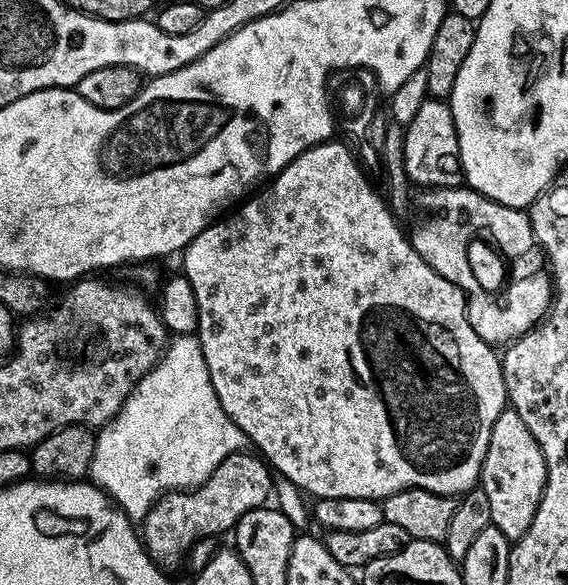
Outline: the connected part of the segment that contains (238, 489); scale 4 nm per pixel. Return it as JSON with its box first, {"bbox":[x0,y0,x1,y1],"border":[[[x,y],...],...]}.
{"bbox":[141,451,272,567],"border":[[[244,451],[229,455],[205,484],[186,491],[166,492],[154,503],[141,522],[143,548],[160,567],[168,567],[174,561],[181,560],[183,552],[198,537],[211,537],[214,533],[225,532],[226,529],[227,532],[234,530],[241,515],[251,509],[264,508],[272,496],[267,489],[267,478],[272,475],[268,463],[254,452]]]}

